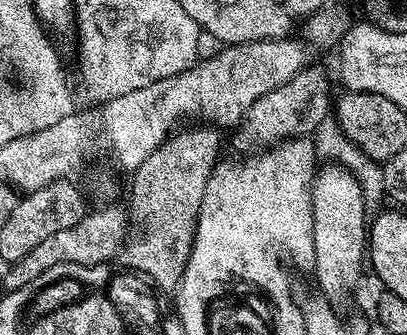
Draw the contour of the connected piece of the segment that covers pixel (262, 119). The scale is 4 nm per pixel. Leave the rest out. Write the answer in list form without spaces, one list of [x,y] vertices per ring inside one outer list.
[[[308,65],[303,71],[296,73],[296,77],[284,81],[284,85],[272,89],[272,93],[264,93],[264,97],[260,97],[260,101],[256,101],[247,109],[246,117],[236,131],[238,143],[242,147],[258,147],[261,143],[268,143],[264,145],[277,145],[283,140],[294,139],[298,136],[313,136],[319,125],[327,122],[329,115],[326,114],[329,111],[331,114],[330,79],[320,68]]]

